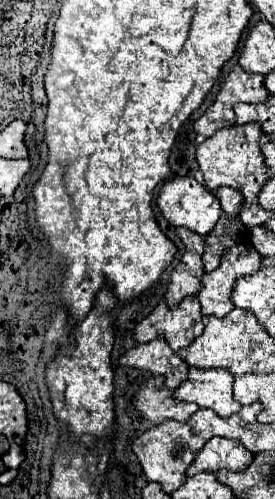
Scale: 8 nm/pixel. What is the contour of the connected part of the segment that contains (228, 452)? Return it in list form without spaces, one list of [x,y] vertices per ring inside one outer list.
[[[215,437],[197,453],[193,465],[187,469],[187,477],[201,471],[217,473],[219,469],[243,471],[249,467],[251,461],[253,461],[253,453],[247,453],[241,441]]]

